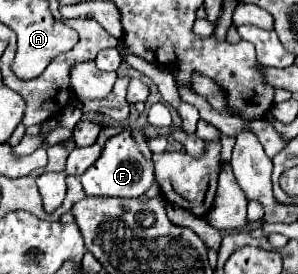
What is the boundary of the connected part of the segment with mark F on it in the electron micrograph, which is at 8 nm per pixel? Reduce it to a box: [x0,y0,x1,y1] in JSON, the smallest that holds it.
[81,129,155,197]

